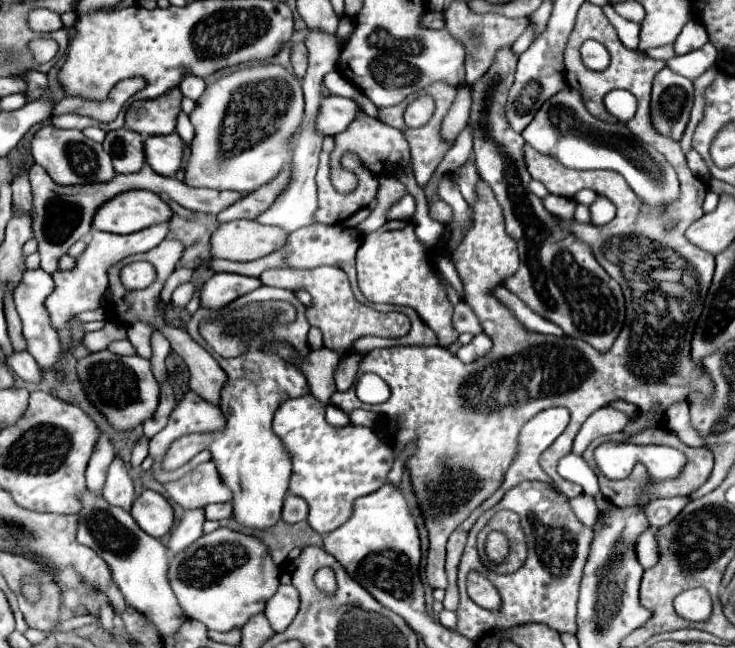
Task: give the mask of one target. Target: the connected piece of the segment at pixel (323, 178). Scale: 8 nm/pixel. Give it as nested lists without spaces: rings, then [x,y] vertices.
[[[325,137],[325,143],[323,143],[323,151],[321,151],[321,163],[319,163],[319,171],[317,171],[317,189],[319,189],[319,209],[317,209],[317,221],[319,223],[327,223],[327,225],[337,225],[337,223],[343,223],[347,217],[351,217],[353,213],[357,213],[359,209],[363,209],[363,207],[367,207],[373,199],[375,199],[375,195],[377,195],[377,177],[375,177],[375,173],[371,173],[357,157],[353,157],[353,155],[343,155],[343,159],[341,159],[341,165],[343,165],[343,169],[347,169],[347,171],[351,171],[351,173],[355,173],[357,175],[357,179],[359,179],[359,185],[357,185],[357,189],[355,191],[351,191],[351,193],[347,193],[347,195],[343,195],[343,193],[339,193],[339,191],[335,191],[335,187],[333,187],[333,183],[331,183],[331,179],[329,179],[329,173],[331,173],[331,165],[329,165],[329,155],[331,155],[331,151],[333,151],[333,145],[335,145],[335,141],[333,141],[333,137]]]

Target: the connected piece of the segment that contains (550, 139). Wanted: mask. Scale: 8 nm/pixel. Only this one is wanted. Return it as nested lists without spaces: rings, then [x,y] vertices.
[[[571,87],[559,91],[539,109],[523,131],[523,137],[533,149],[559,159],[567,169],[611,169],[621,173],[629,187],[647,205],[669,203],[679,195],[679,181],[667,159],[651,145],[645,149],[641,141],[625,127],[625,123],[605,123],[593,117],[587,111],[579,91]]]

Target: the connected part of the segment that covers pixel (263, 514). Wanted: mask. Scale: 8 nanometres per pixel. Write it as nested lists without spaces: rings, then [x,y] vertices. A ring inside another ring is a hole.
[[[253,343],[249,353],[237,359],[223,359],[215,351],[211,351],[211,355],[227,373],[219,405],[227,423],[219,431],[189,433],[175,440],[165,453],[163,469],[173,471],[181,467],[190,460],[192,451],[211,451],[223,481],[229,483],[233,491],[233,517],[251,529],[273,527],[281,519],[293,465],[281,439],[273,433],[271,421],[283,401],[307,395],[309,383],[297,365],[265,351],[261,343]]]

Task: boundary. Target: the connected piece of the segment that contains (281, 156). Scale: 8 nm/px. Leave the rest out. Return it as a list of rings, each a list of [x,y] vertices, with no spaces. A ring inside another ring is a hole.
[[[253,65],[241,67],[235,73],[217,79],[209,85],[203,97],[197,101],[195,111],[191,113],[191,123],[195,127],[195,139],[189,145],[191,157],[187,163],[185,183],[191,187],[209,187],[209,189],[227,189],[237,193],[251,193],[261,185],[267,185],[277,173],[291,163],[293,157],[293,139],[299,133],[303,121],[303,91],[301,79],[285,71],[281,65]]]

